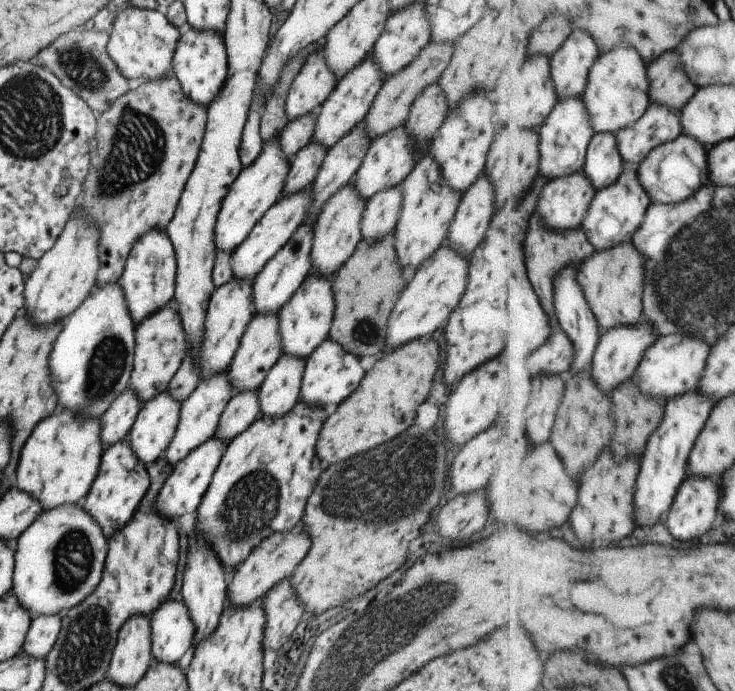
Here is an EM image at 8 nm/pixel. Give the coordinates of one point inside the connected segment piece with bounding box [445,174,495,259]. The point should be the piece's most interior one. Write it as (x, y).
(475, 207)

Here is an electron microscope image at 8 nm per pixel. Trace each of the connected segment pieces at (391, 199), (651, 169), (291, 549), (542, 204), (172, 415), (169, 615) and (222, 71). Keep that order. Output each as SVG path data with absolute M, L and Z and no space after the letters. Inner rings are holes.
M398 186L377 191L364 202L360 220L363 240L377 240L394 230L402 203Z
M681 135L679 139L669 141L654 148L639 166L640 181L646 191L652 196L653 203L677 204L691 198L702 186L707 185L710 180L710 168L708 163L709 149L697 137Z
M301 524L295 530L273 533L264 539L242 560L233 572L232 579L226 585L226 600L230 607L247 607L253 599L261 598L274 584L289 577L299 561L309 550L309 536L303 532Z
M583 171L551 179L542 190L537 212L552 231L573 230L582 226L598 191Z
M167 390L141 404L127 434L134 455L145 468L161 458L173 438L180 415L180 402Z
M165 599L150 615L152 658L174 665L194 644L194 624L182 600Z
M189 26L183 27L172 54L171 65L183 94L194 103L208 106L218 95L228 67L222 34L215 31L200 31Z

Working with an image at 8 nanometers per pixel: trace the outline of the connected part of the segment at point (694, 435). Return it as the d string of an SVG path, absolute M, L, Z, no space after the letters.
M699 388L668 400L664 419L646 442L647 447L641 456L643 464L637 477L634 496L637 524L653 526L671 510L680 486L690 472L688 460L693 447L717 403L715 399L699 392Z

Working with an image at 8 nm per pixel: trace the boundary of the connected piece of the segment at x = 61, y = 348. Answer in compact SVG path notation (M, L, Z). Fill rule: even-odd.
M115 281L94 286L81 304L64 318L48 358L50 379L58 396L58 408L73 411L85 418L99 418L113 399L128 389L133 355L134 322L130 319L120 284Z

